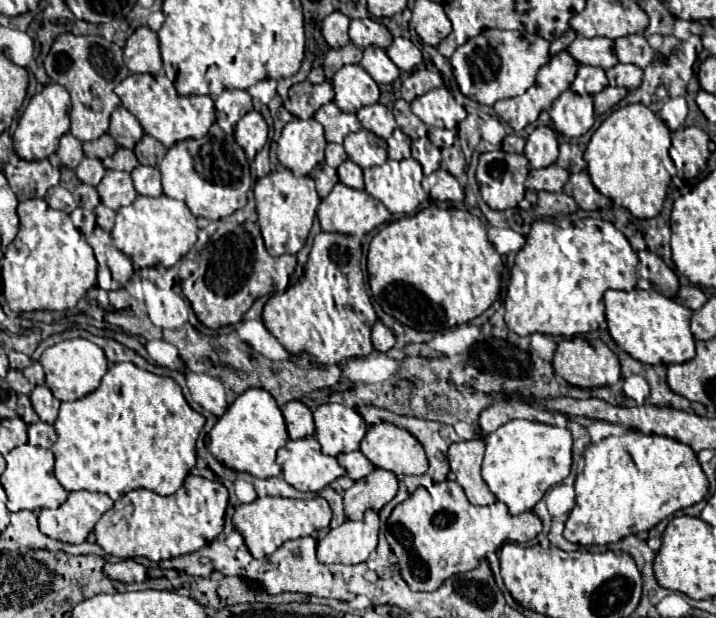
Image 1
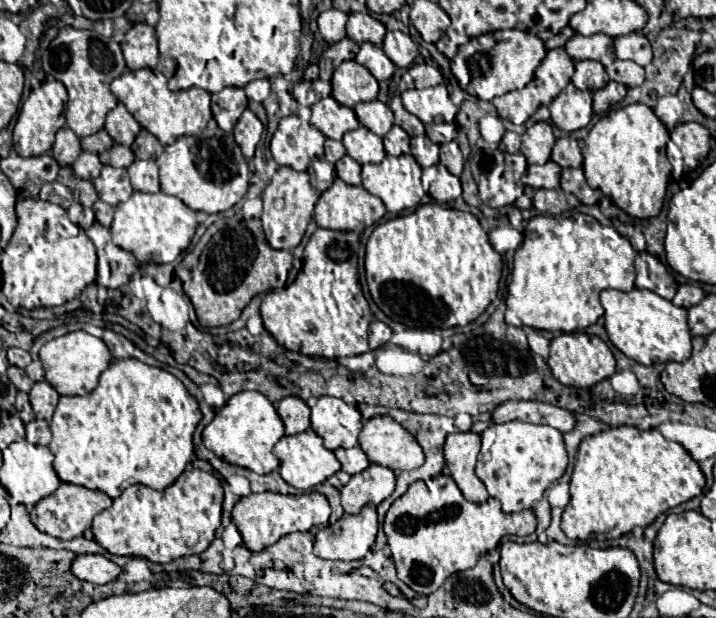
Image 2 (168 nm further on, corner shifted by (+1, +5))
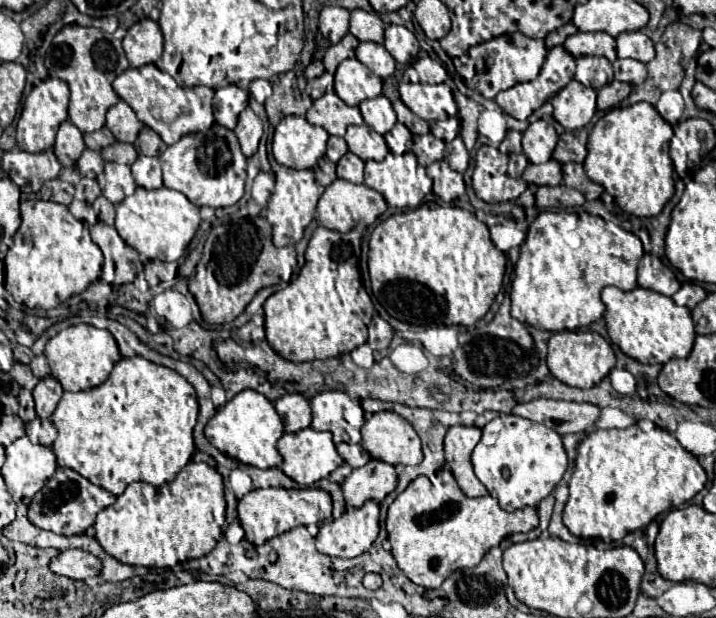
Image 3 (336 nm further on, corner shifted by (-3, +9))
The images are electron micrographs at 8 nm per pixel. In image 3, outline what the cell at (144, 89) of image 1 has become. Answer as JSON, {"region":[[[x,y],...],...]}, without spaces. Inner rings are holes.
{"region":[[[146,64],[142,68],[128,68],[114,80],[116,94],[136,112],[138,120],[150,126],[166,144],[178,142],[182,136],[192,132],[204,132],[214,124],[212,116],[212,98],[214,90],[208,86],[192,86],[182,88],[174,82],[170,74],[156,68],[154,64]]]}

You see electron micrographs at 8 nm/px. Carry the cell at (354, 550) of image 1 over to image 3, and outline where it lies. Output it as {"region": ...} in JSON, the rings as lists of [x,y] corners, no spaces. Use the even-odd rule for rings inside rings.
{"region":[[[368,500],[362,508],[348,508],[338,520],[324,522],[316,536],[316,550],[326,556],[354,558],[370,550],[378,530],[378,504]]]}

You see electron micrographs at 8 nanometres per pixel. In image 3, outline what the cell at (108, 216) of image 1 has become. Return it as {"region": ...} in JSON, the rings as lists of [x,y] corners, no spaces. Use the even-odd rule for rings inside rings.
{"region":[[[100,196],[98,198],[98,206],[100,206],[100,210],[98,210],[98,218],[102,220],[102,222],[106,222],[106,224],[114,224],[114,204],[110,202],[110,200],[106,200],[104,196]]]}

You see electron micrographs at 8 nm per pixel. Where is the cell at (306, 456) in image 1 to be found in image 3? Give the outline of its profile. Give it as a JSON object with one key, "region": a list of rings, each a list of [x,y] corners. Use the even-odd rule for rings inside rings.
{"region":[[[304,428],[294,434],[284,434],[278,440],[278,452],[282,454],[282,472],[290,476],[300,486],[310,486],[322,478],[328,478],[330,472],[334,472],[338,466],[344,464],[340,454],[336,452],[336,446],[332,442],[330,432],[318,432],[314,428]]]}

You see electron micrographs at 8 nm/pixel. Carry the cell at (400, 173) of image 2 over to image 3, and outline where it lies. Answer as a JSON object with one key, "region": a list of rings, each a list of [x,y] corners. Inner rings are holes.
{"region":[[[412,152],[406,154],[388,154],[382,162],[368,160],[364,168],[364,184],[374,188],[384,196],[388,206],[392,208],[416,208],[424,197],[432,191],[432,180],[425,172],[425,168],[418,164],[416,156]]]}

